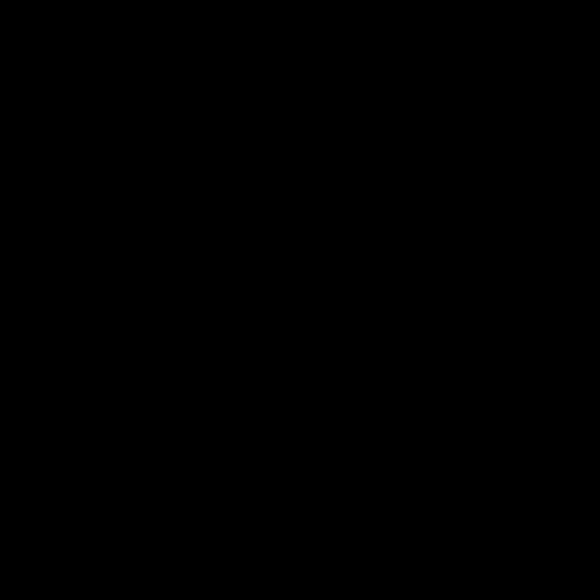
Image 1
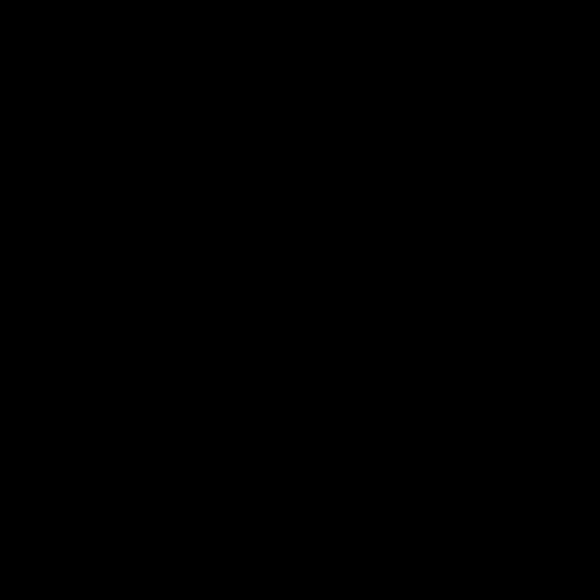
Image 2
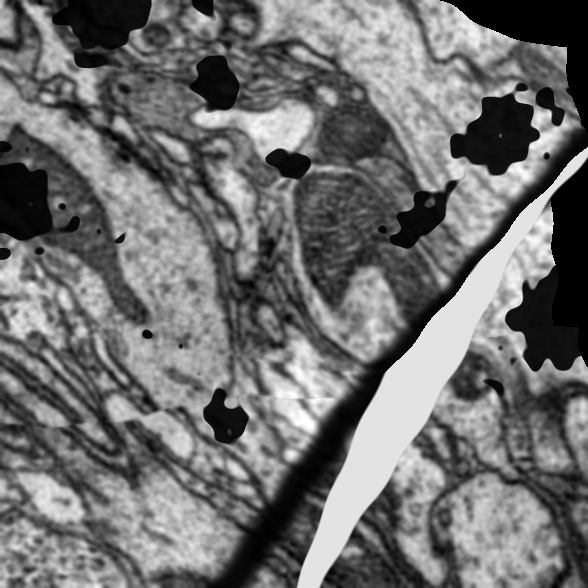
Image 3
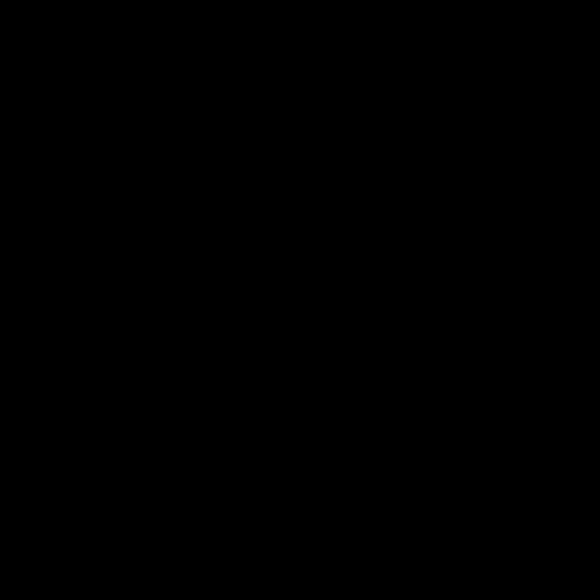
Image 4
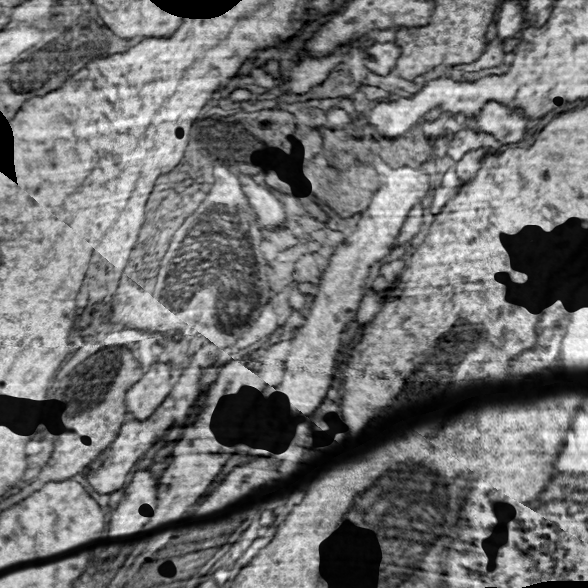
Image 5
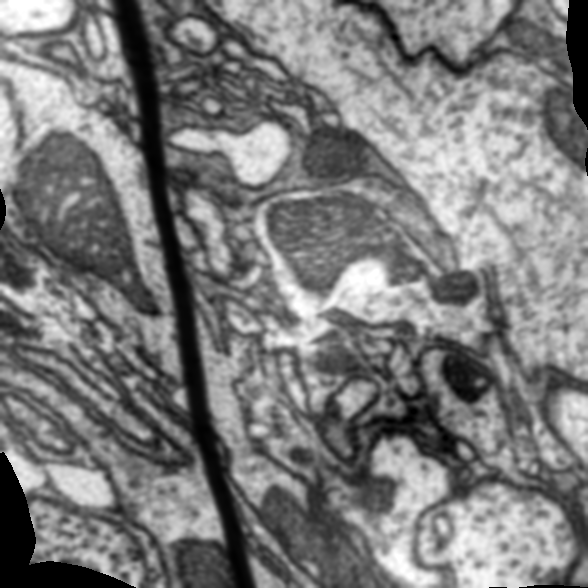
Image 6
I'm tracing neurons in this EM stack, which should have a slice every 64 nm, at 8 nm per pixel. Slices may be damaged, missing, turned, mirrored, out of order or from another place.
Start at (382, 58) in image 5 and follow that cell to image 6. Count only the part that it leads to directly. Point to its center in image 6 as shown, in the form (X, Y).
(200, 36)

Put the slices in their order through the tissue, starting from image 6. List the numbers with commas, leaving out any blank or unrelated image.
6, 3, 5

